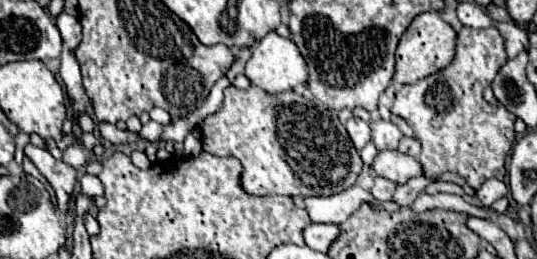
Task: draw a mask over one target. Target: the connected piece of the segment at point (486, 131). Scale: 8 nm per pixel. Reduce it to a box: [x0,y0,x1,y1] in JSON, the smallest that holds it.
[392,27,516,191]

